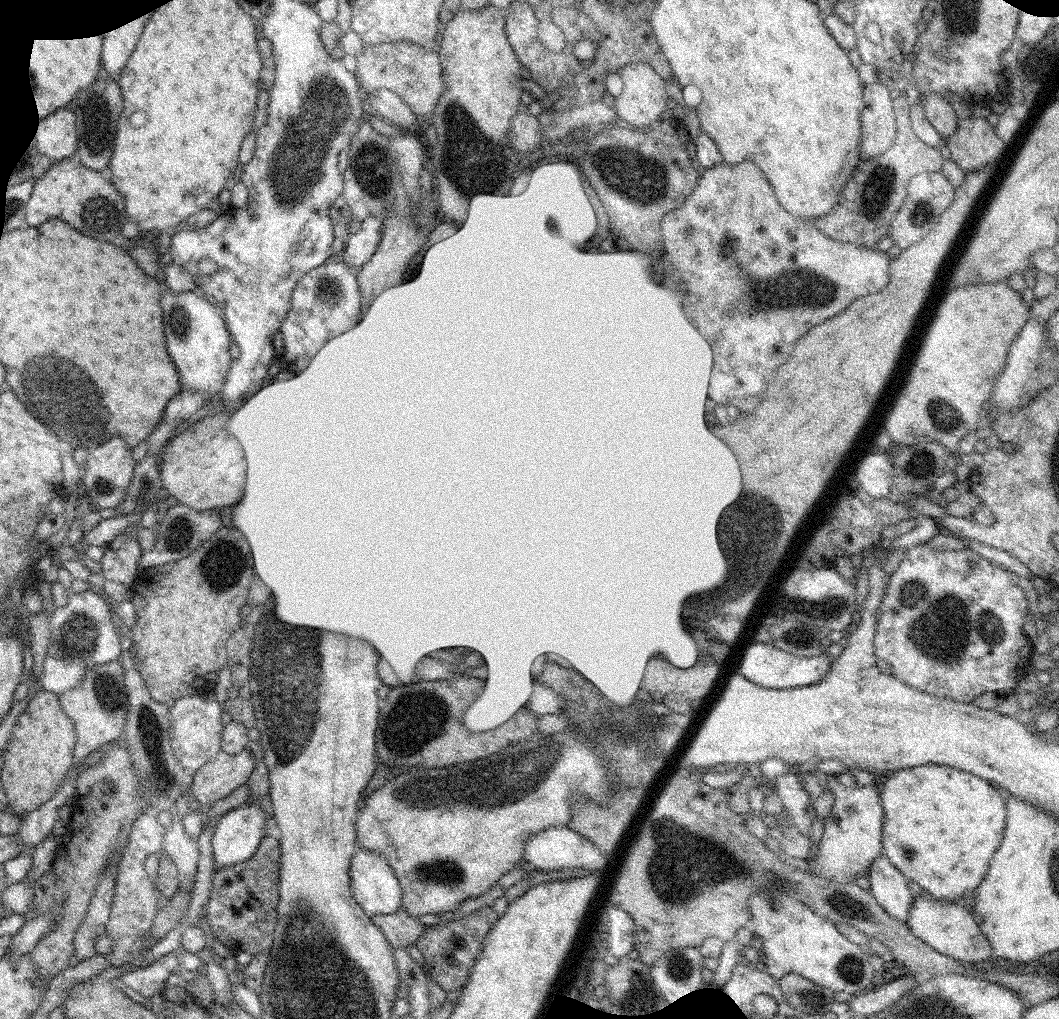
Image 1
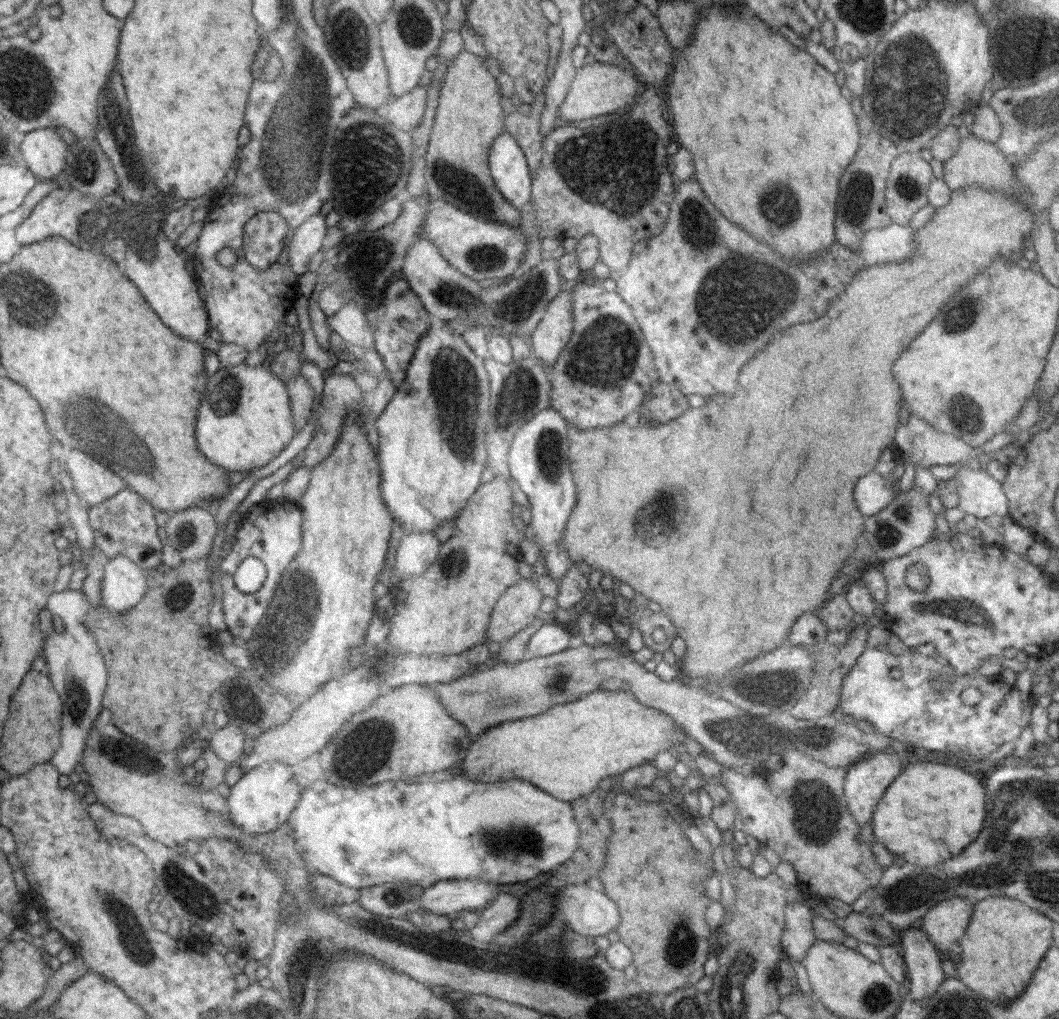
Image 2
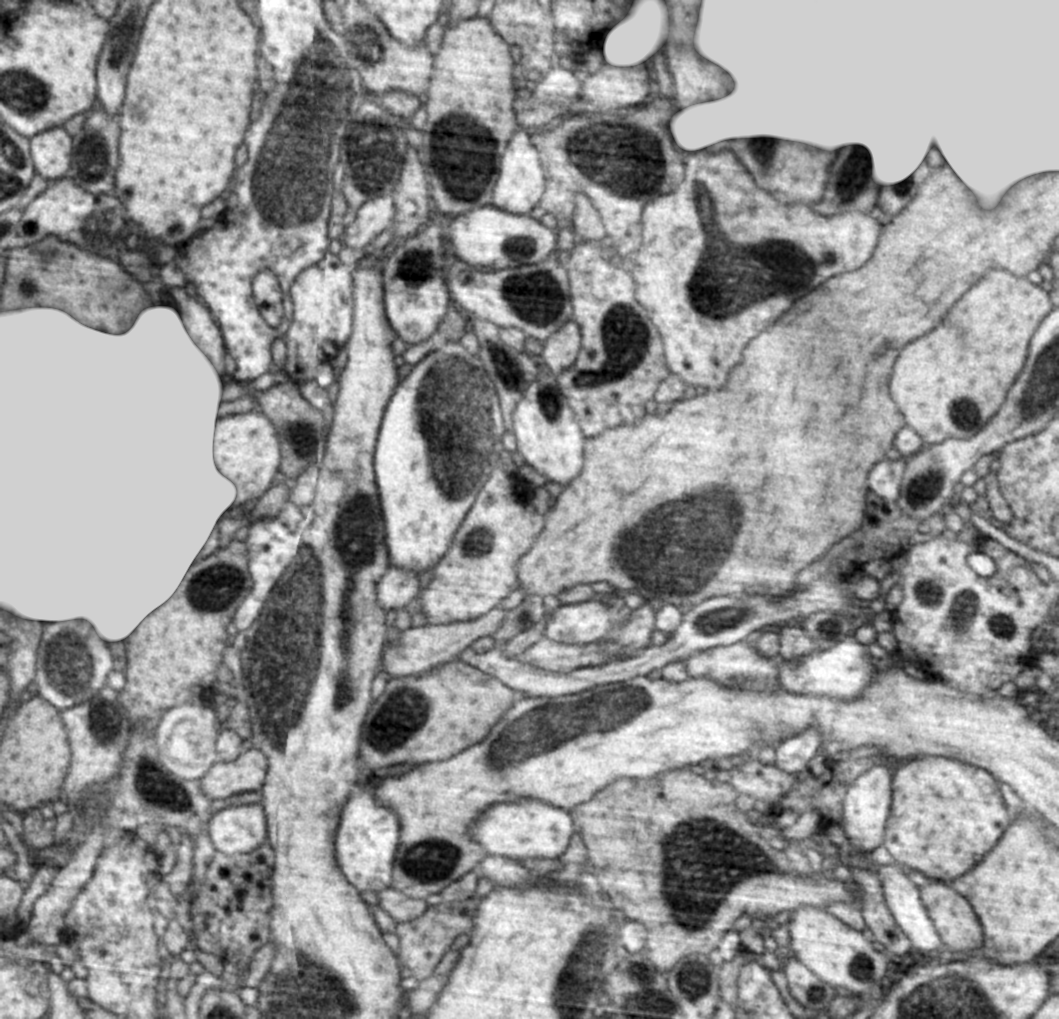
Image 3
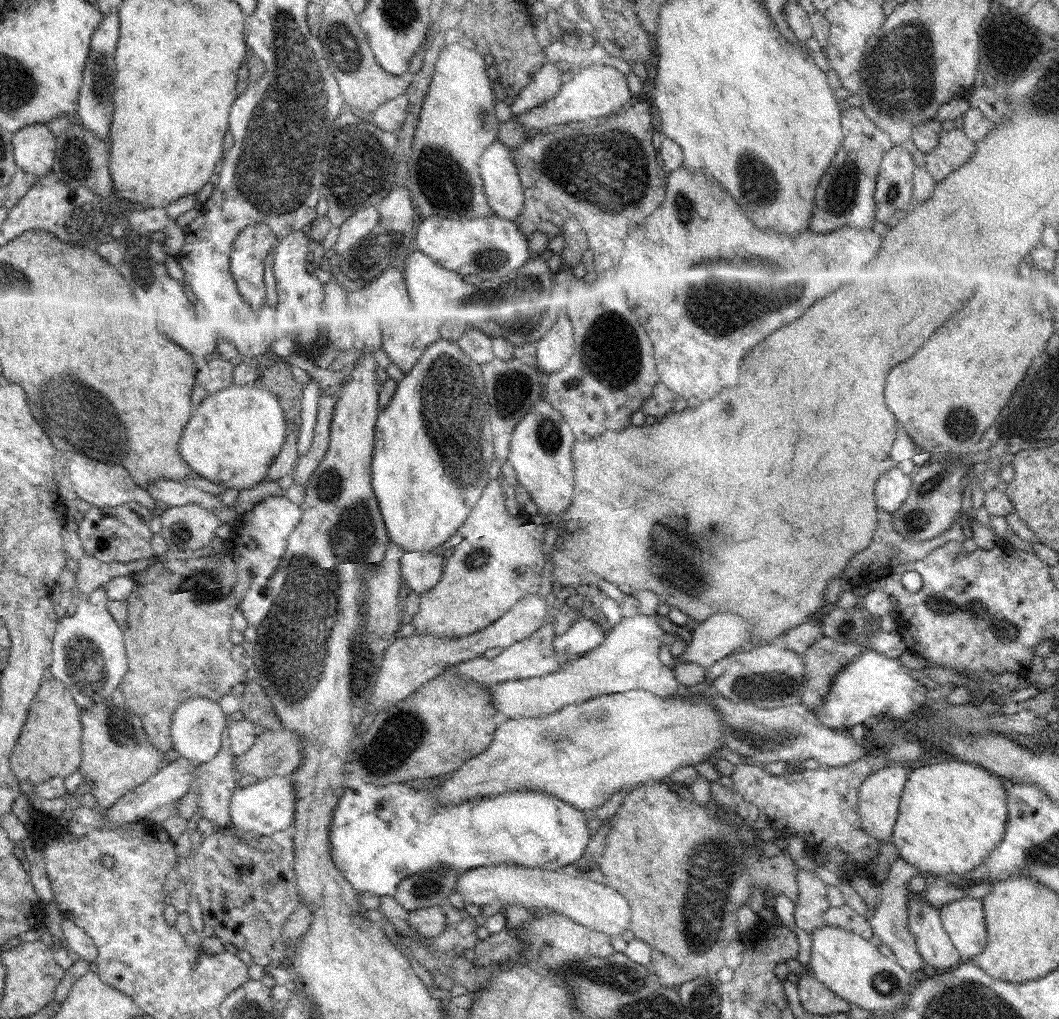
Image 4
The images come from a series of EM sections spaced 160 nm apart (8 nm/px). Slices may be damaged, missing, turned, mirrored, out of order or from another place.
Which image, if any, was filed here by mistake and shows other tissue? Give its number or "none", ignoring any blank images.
none

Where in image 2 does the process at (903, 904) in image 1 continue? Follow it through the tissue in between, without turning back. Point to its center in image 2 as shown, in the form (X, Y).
(923, 966)

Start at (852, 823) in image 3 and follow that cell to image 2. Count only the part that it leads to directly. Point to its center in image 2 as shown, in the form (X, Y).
(868, 780)

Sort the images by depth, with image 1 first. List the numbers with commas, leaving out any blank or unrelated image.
1, 3, 4, 2

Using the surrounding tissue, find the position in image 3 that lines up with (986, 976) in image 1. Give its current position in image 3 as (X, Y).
(988, 966)

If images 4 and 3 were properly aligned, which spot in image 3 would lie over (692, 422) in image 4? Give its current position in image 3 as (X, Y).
(695, 410)

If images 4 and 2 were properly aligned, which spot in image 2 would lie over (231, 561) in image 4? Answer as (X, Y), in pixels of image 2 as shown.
(234, 560)

